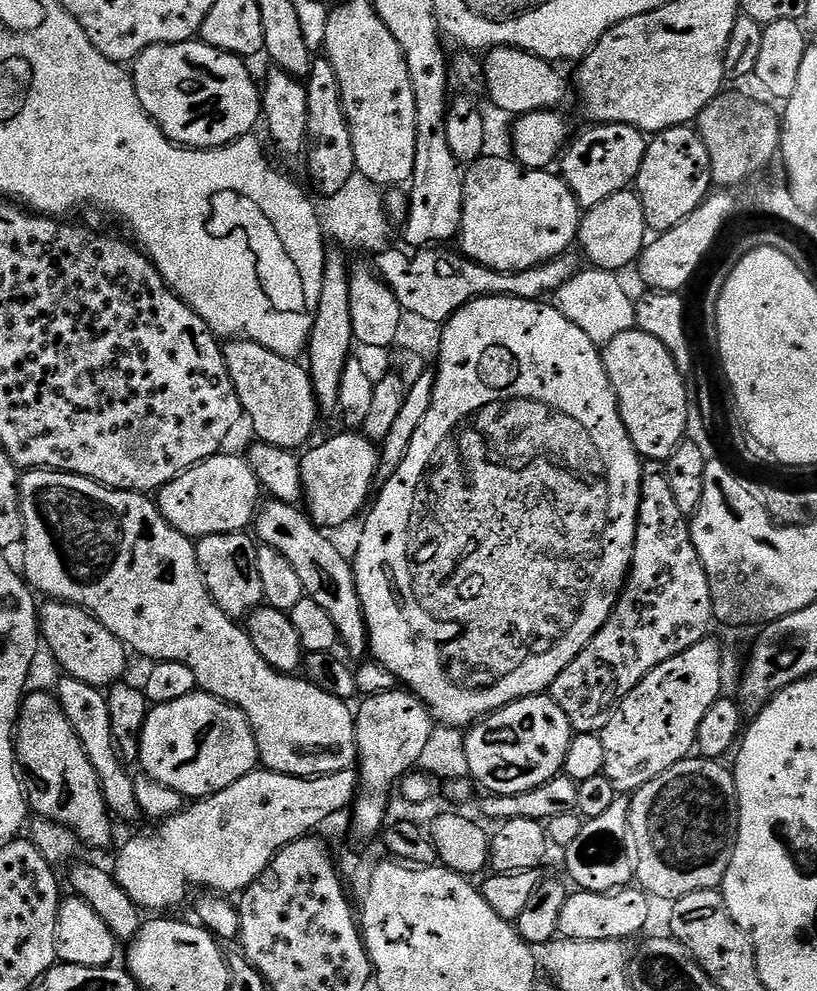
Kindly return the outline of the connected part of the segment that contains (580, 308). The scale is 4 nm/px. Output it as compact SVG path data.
M589 267L577 272L570 282L566 282L566 286L554 294L555 308L570 318L570 322L574 322L574 326L578 326L578 330L582 330L582 334L586 334L586 338L597 346L608 344L618 338L618 334L626 334L626 330L636 327L636 300L628 297L620 278L615 272Z

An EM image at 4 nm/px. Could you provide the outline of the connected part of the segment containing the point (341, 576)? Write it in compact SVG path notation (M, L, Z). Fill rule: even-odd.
M271 498L261 503L254 521L255 528L255 539L261 545L278 550L282 558L286 558L286 562L294 566L304 587L305 597L318 602L318 606L322 606L322 610L330 614L340 635L342 648L352 656L363 657L369 651L368 627L364 621L364 607L358 598L356 575L352 572L349 557L340 553L339 546L328 537L331 535L325 529L318 528L307 511L295 504Z

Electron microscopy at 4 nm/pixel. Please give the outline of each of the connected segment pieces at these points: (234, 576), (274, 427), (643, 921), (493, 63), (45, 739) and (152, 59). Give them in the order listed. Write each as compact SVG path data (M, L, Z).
M247 531L201 536L195 541L195 546L196 561L206 590L226 615L247 618L253 610L264 604L262 578L258 578L256 561L258 544Z
M232 338L223 345L223 349L230 382L234 382L243 415L252 423L252 432L256 435L253 437L261 444L303 449L309 443L307 440L316 428L318 417L316 395L307 367L274 354L274 350L266 350L253 340Z
M639 886L619 888L617 892L573 891L566 898L566 906L562 906L562 914L558 918L559 935L566 940L582 942L628 942L631 936L639 937L639 932L647 926L648 919L652 916L651 903L653 901L648 893Z
M520 48L491 49L484 58L486 96L500 110L521 116L526 113L555 111L566 98L566 84L549 61L530 55Z
M29 691L20 702L20 717L16 719L16 766L22 773L24 794L28 807L37 817L51 820L62 828L71 828L77 839L94 848L104 848L112 840L112 820L98 774L94 774L94 766L90 766L90 758L86 758L86 750L82 742L78 742L78 734L74 734L74 726L70 726L70 718L62 710L60 701L51 691Z
M193 38L181 44L155 44L154 46L150 46L144 53L136 57L130 68L130 75L134 82L134 90L138 94L138 102L142 102L142 106L144 107L144 113L163 130L164 135L173 144L186 148L225 148L226 145L233 144L234 141L241 140L242 137L255 133L257 131L255 129L256 124L258 128L262 120L262 109L260 106L262 92L258 84L252 81L252 76L248 73L248 68L244 64L247 63L241 57L229 52L220 52L217 48L211 48L209 44L205 44L203 40Z

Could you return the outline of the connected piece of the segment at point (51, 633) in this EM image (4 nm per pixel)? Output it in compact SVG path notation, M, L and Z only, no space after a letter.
M48 602L39 609L40 635L46 648L52 651L54 659L60 663L65 677L86 682L90 686L107 690L113 684L125 679L124 671L128 668L129 649L123 642L114 638L102 622L98 622L84 608L76 604L63 602Z

